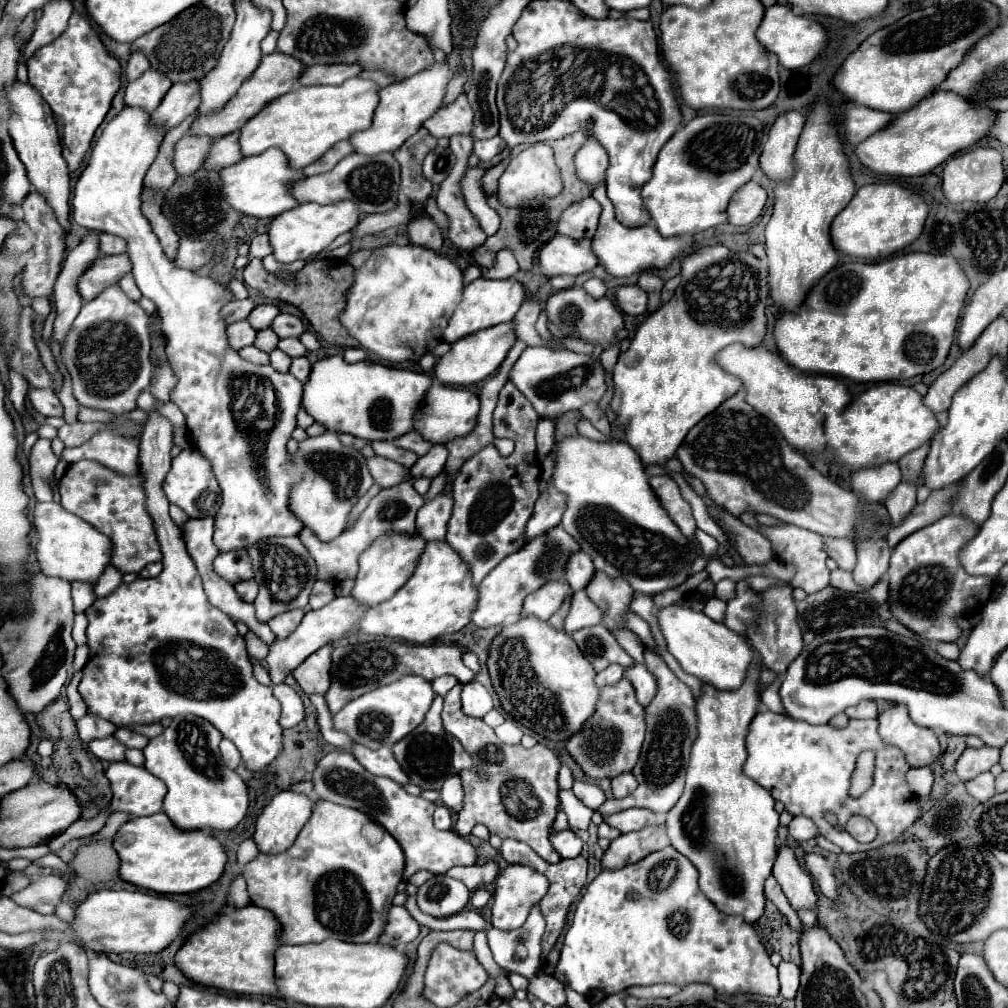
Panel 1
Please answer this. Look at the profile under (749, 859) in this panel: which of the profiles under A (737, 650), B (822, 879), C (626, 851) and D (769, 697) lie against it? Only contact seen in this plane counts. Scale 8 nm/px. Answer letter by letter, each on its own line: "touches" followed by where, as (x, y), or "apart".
A: touches (730, 689)
B: apart
C: touches (668, 837)
D: touches (760, 699)

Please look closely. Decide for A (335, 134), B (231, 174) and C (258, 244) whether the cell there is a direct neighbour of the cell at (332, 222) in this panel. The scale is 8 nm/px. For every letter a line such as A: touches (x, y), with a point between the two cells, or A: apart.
A: apart
B: touches (284, 211)
C: touches (270, 243)

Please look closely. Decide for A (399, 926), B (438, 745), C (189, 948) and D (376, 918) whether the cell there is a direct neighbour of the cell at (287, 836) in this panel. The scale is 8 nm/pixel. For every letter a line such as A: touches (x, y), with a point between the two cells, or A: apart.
A: apart
B: apart
C: apart
D: touches (296, 835)

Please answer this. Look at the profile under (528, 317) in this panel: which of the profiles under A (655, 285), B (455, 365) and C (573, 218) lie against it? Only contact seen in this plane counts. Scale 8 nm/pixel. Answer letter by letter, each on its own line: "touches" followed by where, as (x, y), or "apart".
A: apart
B: touches (513, 331)
C: apart

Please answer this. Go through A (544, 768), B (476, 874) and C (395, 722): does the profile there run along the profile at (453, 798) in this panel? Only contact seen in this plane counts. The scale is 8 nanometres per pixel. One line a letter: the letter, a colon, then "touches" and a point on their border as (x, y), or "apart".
A: touches (462, 792)
B: apart
C: apart

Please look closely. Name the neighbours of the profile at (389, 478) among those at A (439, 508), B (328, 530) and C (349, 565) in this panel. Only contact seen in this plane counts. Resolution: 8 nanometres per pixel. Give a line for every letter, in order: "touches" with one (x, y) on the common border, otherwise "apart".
A: apart
B: touches (369, 470)
C: touches (397, 484)

